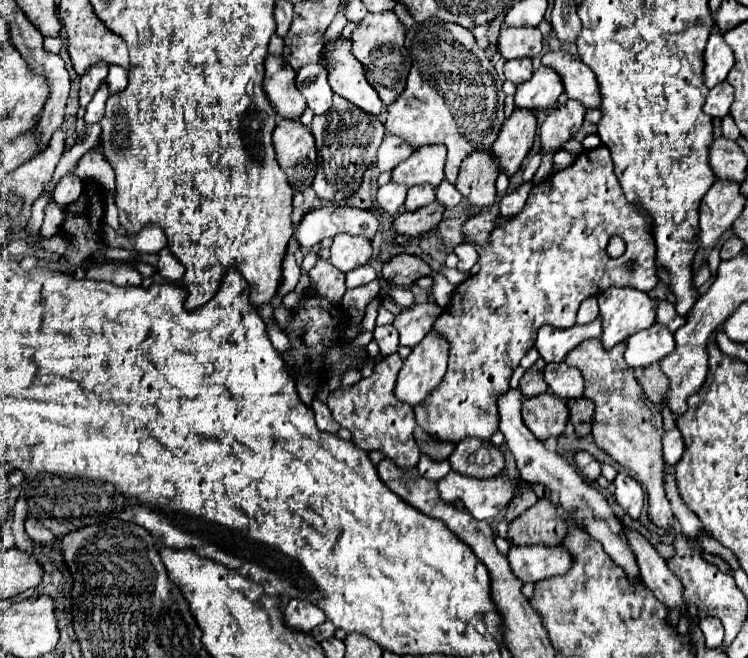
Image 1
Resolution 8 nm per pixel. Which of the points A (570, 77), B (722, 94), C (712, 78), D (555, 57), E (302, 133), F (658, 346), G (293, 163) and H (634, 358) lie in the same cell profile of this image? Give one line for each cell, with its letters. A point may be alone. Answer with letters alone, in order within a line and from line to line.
A D
B
C
E G
F H

